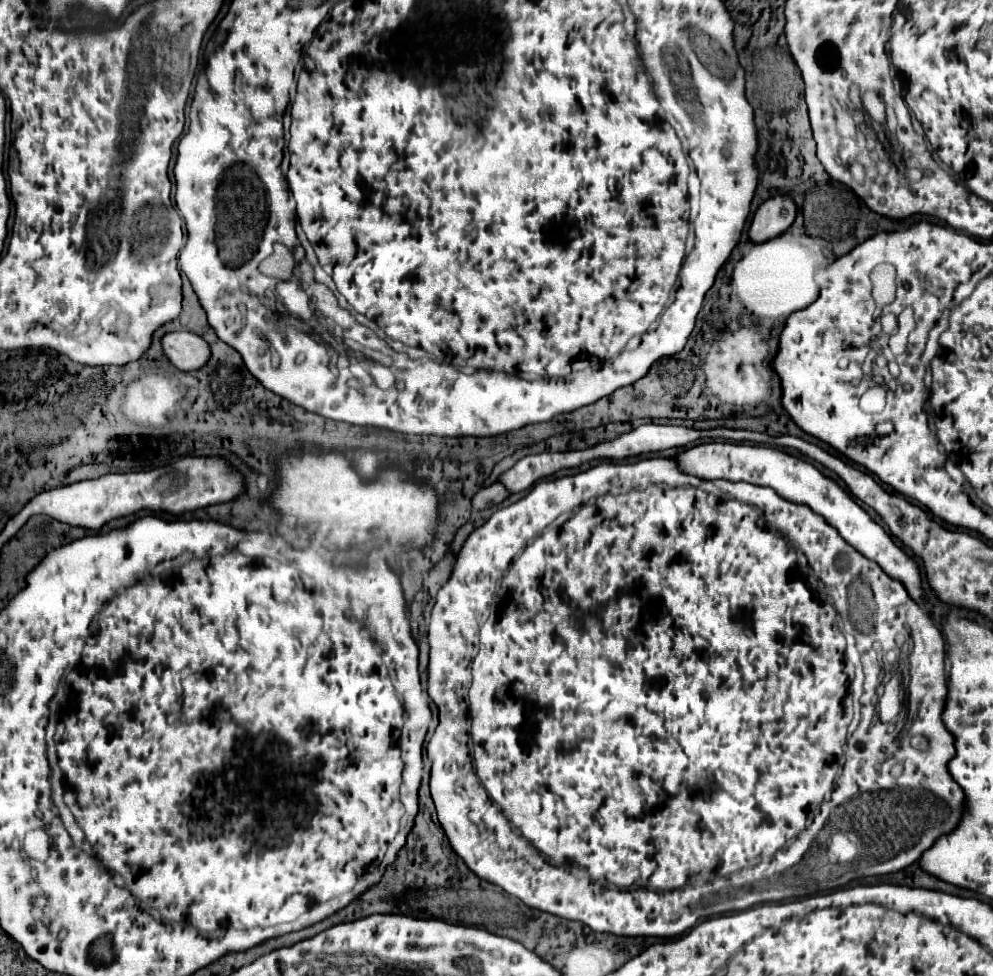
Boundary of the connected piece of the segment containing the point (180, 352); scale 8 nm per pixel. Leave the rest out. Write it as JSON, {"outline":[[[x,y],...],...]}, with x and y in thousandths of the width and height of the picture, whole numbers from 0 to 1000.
{"outline":[[[171,340],[163,344],[163,359],[169,369],[185,381],[203,377],[207,367],[211,367],[211,355],[193,340]]]}

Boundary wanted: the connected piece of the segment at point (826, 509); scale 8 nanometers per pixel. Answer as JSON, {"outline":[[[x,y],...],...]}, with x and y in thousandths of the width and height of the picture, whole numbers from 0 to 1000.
{"outline":[[[713,453],[713,455],[703,455],[695,461],[689,461],[679,467],[681,477],[695,486],[703,488],[707,492],[735,492],[735,494],[755,494],[755,496],[765,496],[781,502],[785,510],[800,514],[800,516],[810,516],[816,518],[818,525],[826,527],[836,539],[844,543],[844,547],[858,557],[866,568],[872,572],[880,574],[886,578],[886,582],[896,590],[902,592],[904,596],[910,598],[914,605],[916,613],[924,617],[926,621],[933,621],[933,611],[928,605],[928,592],[926,592],[926,582],[920,572],[916,572],[906,559],[898,555],[898,551],[890,545],[888,539],[884,539],[876,529],[854,508],[840,492],[832,490],[828,484],[824,484],[818,475],[808,473],[800,467],[794,467],[788,461],[781,459],[771,459],[771,457],[751,457],[751,455],[735,455],[735,453]]]}

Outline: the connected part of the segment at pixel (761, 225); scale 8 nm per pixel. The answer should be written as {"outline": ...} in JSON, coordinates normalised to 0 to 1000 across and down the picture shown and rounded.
{"outline":[[[779,201],[771,205],[759,219],[755,230],[755,246],[769,248],[792,238],[802,223],[802,209],[796,201]]]}

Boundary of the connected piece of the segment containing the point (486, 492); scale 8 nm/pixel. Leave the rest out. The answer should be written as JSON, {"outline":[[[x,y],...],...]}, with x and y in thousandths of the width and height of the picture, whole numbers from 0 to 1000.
{"outline":[[[497,494],[489,500],[485,500],[479,508],[477,508],[477,520],[479,523],[489,523],[489,520],[495,520],[497,516],[506,514],[512,510],[512,502],[510,498],[506,498],[506,494]]]}

